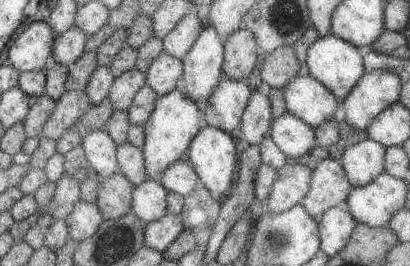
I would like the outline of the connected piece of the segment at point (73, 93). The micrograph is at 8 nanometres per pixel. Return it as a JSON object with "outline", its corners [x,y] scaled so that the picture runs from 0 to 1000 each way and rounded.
{"outline":[[[156,338],[149,365],[132,383],[134,402],[129,402],[129,417],[124,417],[120,440],[115,440],[115,455],[105,462],[95,515],[127,526],[144,523],[144,515],[159,500],[159,489],[173,481],[178,462],[183,462],[183,455],[188,455],[188,447],[222,402],[207,346],[193,338]]]}

